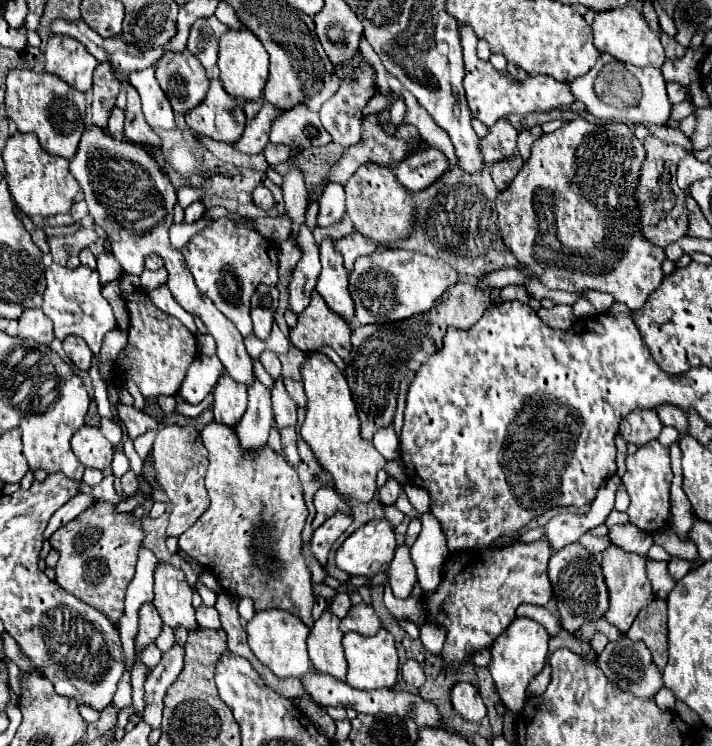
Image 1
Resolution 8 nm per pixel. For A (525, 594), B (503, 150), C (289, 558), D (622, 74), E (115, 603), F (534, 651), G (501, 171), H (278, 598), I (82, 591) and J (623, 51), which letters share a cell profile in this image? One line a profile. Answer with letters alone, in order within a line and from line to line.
A
B
C H
D
E I
F
G
J

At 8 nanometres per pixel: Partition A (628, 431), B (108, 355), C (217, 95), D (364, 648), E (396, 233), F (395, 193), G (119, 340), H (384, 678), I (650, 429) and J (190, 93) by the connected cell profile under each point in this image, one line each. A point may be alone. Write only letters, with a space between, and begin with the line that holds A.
A I
B G
C
D H
E F
J

